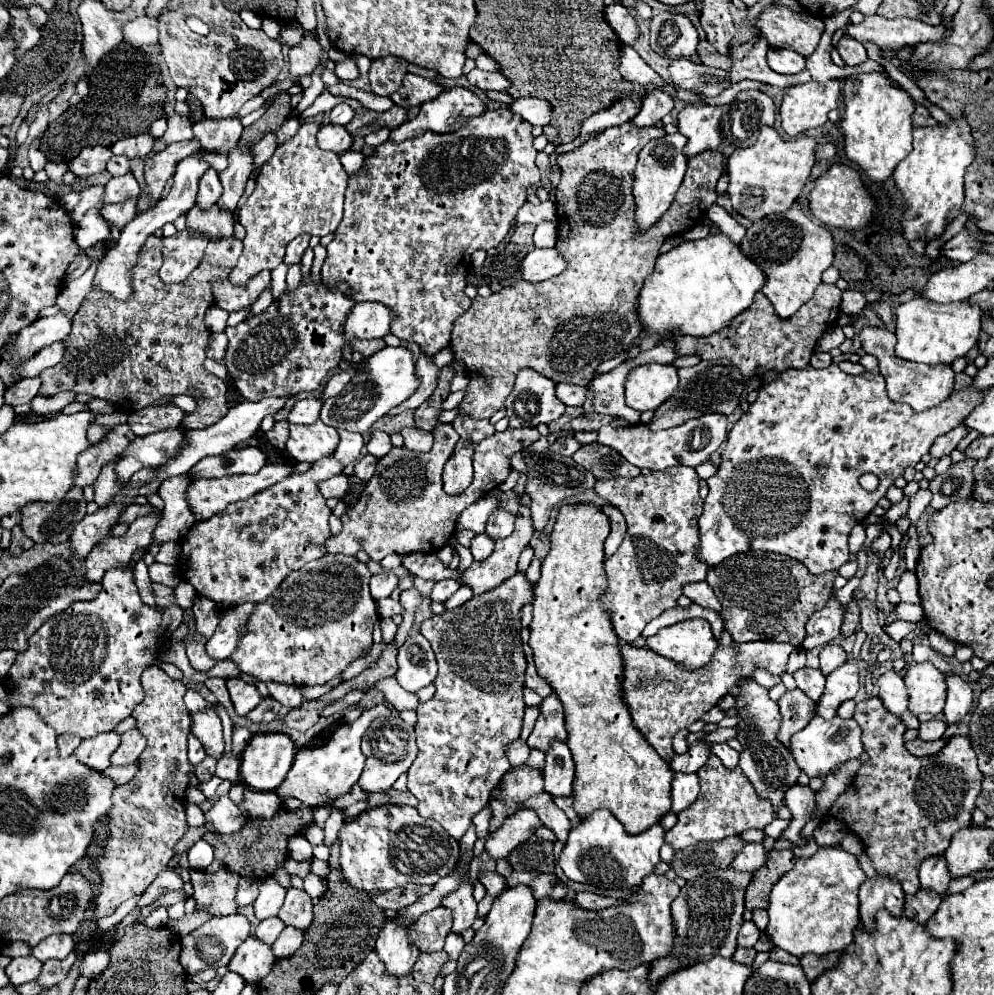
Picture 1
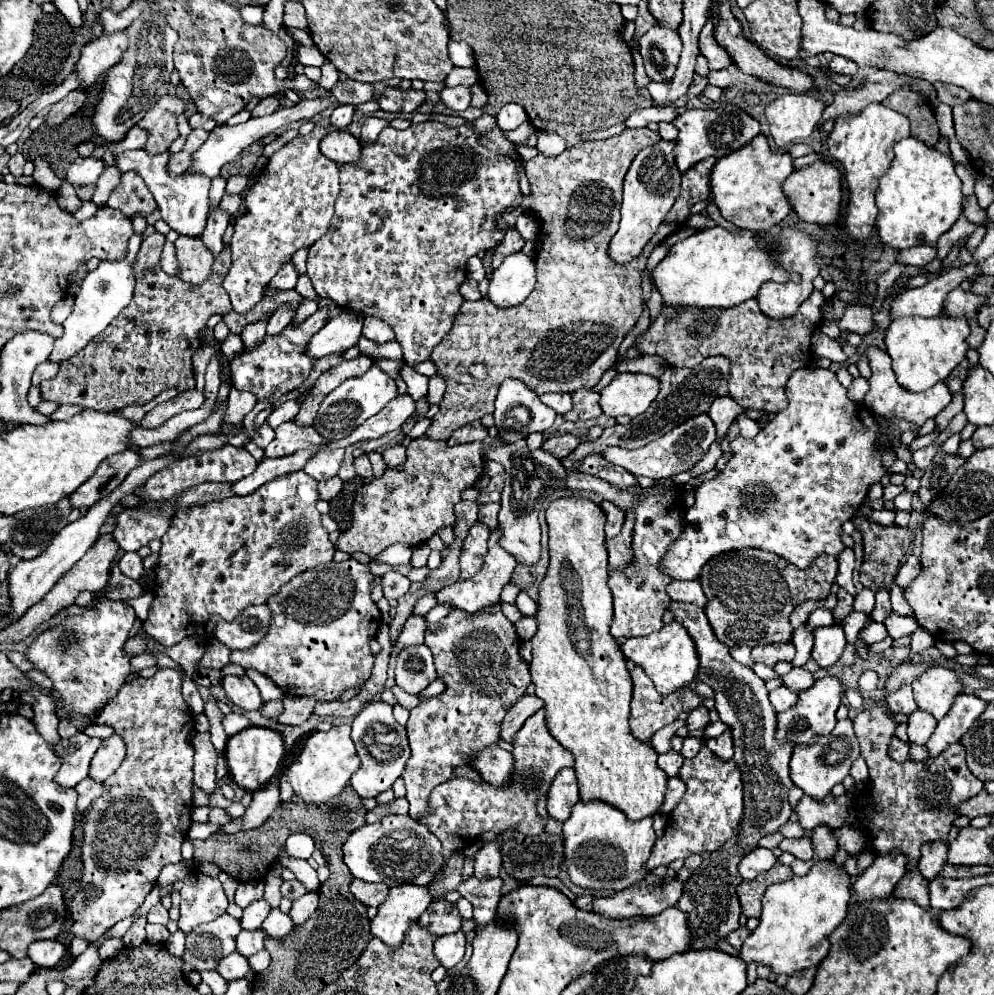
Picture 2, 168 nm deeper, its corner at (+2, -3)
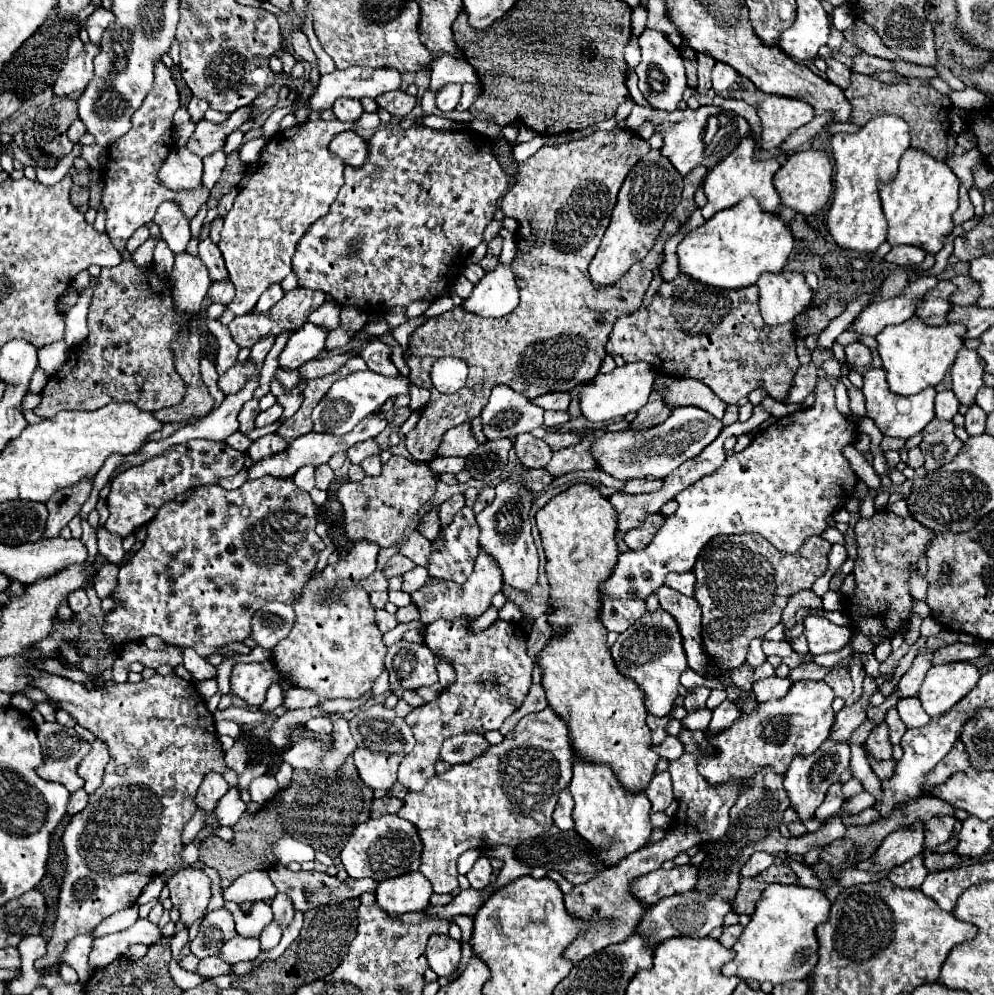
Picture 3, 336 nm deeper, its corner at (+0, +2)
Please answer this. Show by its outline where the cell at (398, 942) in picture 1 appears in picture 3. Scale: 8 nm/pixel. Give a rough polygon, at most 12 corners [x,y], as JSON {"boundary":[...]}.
{"boundary":[[419,873],[377,885],[377,905],[389,915],[429,905],[431,883]]}

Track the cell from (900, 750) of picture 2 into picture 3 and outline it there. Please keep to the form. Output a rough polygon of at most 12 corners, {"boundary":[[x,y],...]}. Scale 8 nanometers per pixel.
{"boundary":[[885,723],[877,725],[863,749],[873,759],[891,759],[893,745]]}

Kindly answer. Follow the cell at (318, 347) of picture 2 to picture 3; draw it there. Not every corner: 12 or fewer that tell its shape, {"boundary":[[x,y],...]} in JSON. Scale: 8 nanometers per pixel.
{"boundary":[[305,323],[277,357],[291,371],[323,351],[327,331]]}

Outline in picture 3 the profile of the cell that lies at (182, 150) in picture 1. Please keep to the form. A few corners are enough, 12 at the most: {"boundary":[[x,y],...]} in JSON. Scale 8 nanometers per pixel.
{"boundary":[[250,106],[221,125],[197,123],[187,147],[199,157],[219,151],[248,119]]}

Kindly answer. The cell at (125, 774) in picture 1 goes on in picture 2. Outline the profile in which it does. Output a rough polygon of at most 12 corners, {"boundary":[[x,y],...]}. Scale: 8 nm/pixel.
{"boundary":[[85,778],[79,792],[77,810],[85,812],[101,796],[103,782]]}

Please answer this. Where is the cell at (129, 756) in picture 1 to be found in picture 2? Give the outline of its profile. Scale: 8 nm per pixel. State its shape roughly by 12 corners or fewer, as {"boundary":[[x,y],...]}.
{"boundary":[[121,736],[103,740],[91,760],[89,776],[105,782],[123,762]]}

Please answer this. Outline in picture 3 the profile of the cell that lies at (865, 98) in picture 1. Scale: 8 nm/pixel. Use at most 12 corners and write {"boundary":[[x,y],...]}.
{"boundary":[[879,115],[833,135],[825,225],[841,249],[887,235],[879,183],[897,175],[909,125]]}

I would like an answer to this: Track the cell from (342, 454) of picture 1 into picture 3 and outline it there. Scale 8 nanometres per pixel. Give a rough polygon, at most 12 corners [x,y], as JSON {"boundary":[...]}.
{"boundary":[[301,467],[293,483],[301,491],[315,487],[315,467]]}

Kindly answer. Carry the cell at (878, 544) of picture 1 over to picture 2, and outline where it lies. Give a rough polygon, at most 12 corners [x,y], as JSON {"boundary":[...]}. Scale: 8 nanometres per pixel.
{"boundary":[[853,524],[865,538],[861,584],[891,586],[913,540],[907,528]]}

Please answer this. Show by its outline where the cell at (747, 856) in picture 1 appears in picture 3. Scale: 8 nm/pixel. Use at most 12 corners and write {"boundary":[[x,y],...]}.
{"boundary":[[753,853],[741,869],[743,877],[755,877],[773,863],[769,853]]}

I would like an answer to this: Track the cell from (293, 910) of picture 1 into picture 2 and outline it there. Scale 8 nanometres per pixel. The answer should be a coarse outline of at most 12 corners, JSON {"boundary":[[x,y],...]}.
{"boundary":[[273,908],[263,930],[271,938],[283,938],[293,930],[289,914]]}

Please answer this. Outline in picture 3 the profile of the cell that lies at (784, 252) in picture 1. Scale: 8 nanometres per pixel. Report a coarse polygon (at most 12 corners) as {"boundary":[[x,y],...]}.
{"boundary":[[801,273],[759,277],[761,315],[769,327],[811,305]]}

